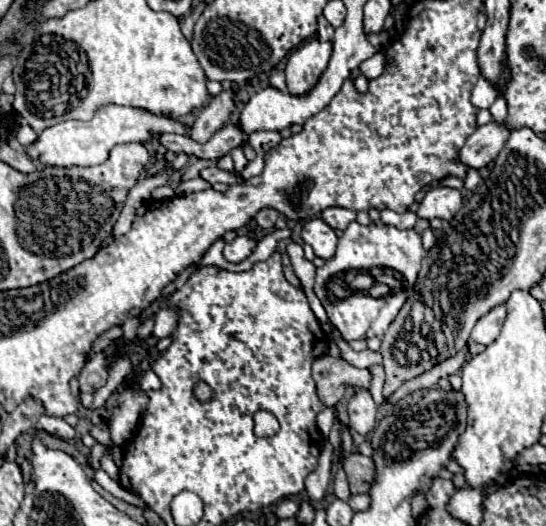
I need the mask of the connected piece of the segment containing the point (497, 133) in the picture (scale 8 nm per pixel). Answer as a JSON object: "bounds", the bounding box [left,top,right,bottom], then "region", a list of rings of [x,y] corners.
{"bounds":[457,123,509,169],"region":[[[487,123],[483,127],[477,127],[475,133],[461,147],[457,159],[469,169],[483,169],[487,163],[491,163],[497,157],[507,137],[509,129],[497,123]]]}

